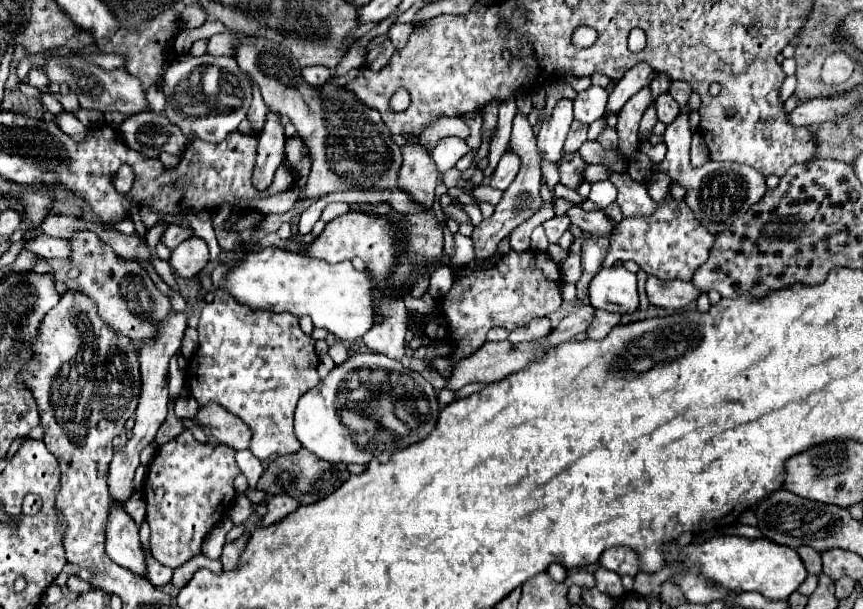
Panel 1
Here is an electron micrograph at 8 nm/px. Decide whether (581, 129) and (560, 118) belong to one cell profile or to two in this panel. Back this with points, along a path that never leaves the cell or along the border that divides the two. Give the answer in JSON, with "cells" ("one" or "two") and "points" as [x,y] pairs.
{"cells":"two","points":[[564,154],[564,142],[566,141],[567,135],[569,134],[574,118]]}

